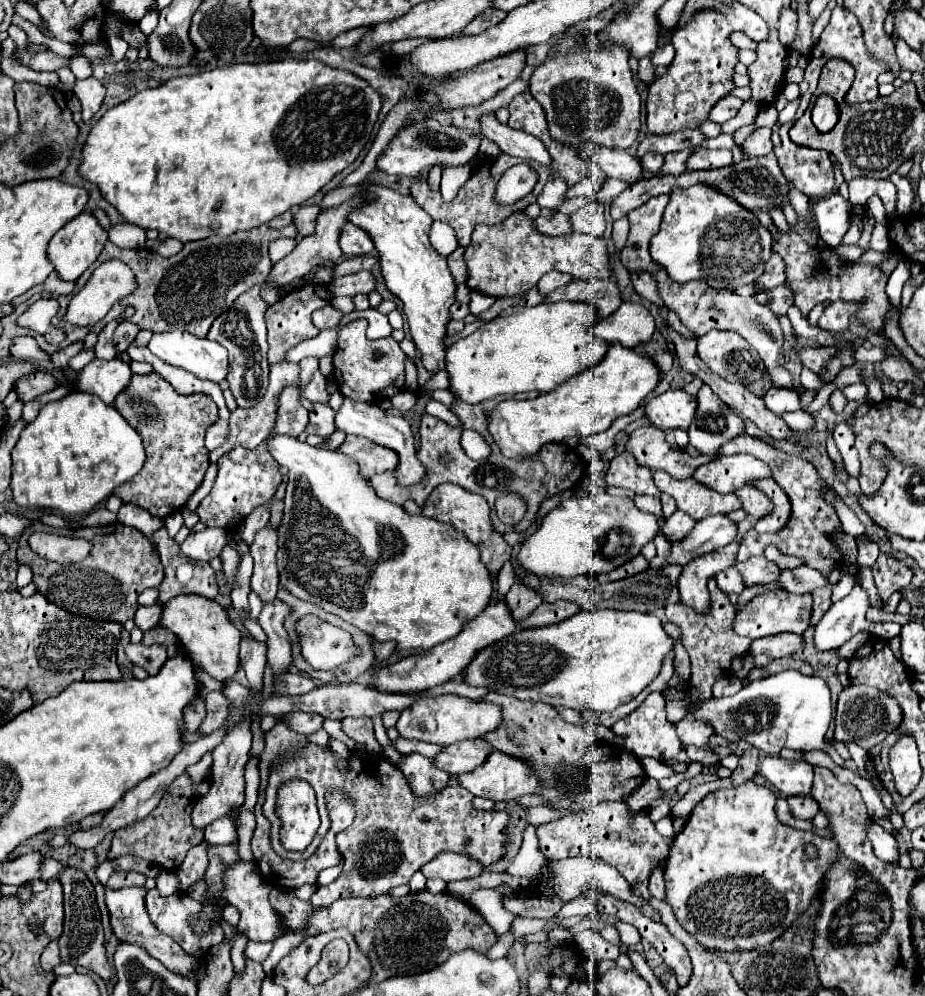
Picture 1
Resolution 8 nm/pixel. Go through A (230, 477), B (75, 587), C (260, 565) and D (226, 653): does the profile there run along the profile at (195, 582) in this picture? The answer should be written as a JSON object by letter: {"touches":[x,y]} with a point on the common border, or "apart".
{"A":"apart","B":{"touches":[159,559]},"C":"apart","D":{"touches":[189,594]}}

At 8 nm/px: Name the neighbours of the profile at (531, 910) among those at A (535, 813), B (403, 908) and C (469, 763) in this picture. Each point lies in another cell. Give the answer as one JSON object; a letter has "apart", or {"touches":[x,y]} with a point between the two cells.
{"A":"apart","B":"apart","C":"apart"}

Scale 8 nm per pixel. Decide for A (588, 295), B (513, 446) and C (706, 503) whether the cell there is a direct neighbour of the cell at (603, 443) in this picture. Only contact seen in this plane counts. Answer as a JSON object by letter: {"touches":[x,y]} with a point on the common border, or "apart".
{"A":"apart","B":{"touches":[611,424]},"C":"apart"}

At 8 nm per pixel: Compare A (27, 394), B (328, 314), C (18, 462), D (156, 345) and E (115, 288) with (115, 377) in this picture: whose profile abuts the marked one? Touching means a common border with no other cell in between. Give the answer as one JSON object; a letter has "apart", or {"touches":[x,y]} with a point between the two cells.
{"A":"apart","B":"apart","C":{"touches":[95,395]},"D":"apart","E":"apart"}

